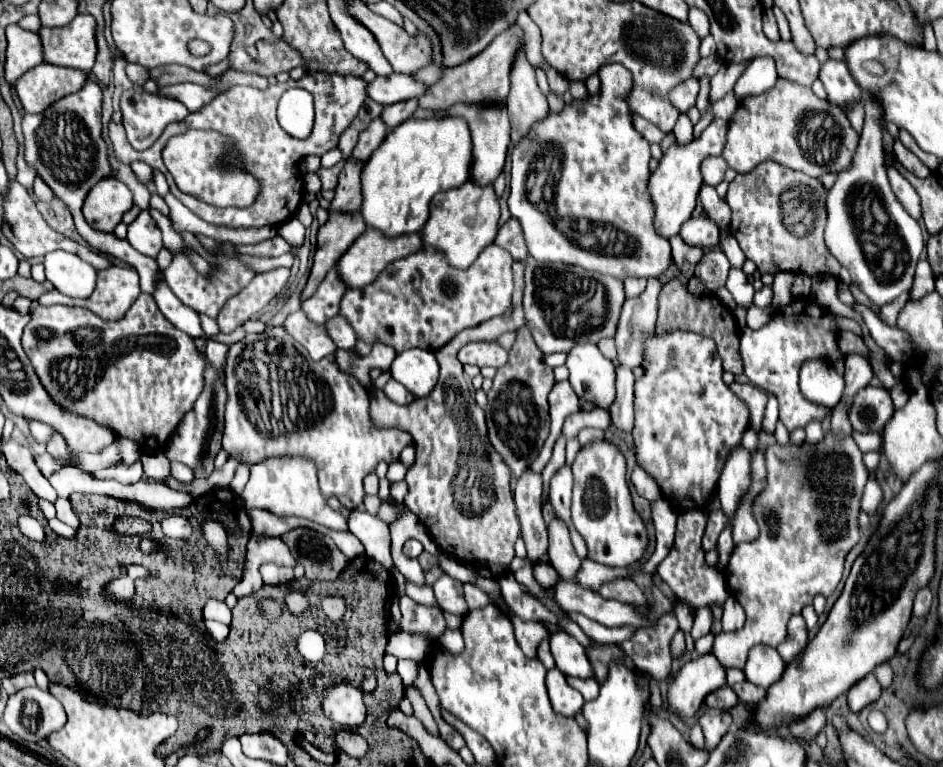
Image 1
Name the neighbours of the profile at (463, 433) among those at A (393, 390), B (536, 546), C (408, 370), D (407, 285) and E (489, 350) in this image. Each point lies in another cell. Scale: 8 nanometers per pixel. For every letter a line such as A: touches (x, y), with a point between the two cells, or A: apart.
A: touches (395, 401)
B: touches (513, 499)
C: touches (436, 382)
D: touches (489, 319)
E: touches (469, 343)

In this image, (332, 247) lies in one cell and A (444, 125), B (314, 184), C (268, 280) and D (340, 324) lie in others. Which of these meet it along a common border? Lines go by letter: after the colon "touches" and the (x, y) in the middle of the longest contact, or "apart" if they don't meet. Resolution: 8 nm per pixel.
A: touches (363, 218)
B: apart
C: apart
D: apart

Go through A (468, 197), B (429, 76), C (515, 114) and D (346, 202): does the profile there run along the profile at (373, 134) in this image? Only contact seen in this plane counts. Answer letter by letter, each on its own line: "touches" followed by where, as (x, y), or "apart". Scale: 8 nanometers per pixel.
A: apart
B: apart
C: apart
D: touches (357, 159)

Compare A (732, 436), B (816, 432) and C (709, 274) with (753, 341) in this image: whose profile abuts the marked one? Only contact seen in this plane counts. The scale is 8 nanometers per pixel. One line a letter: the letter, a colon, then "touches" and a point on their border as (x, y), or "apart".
A: apart
B: touches (811, 421)
C: apart

